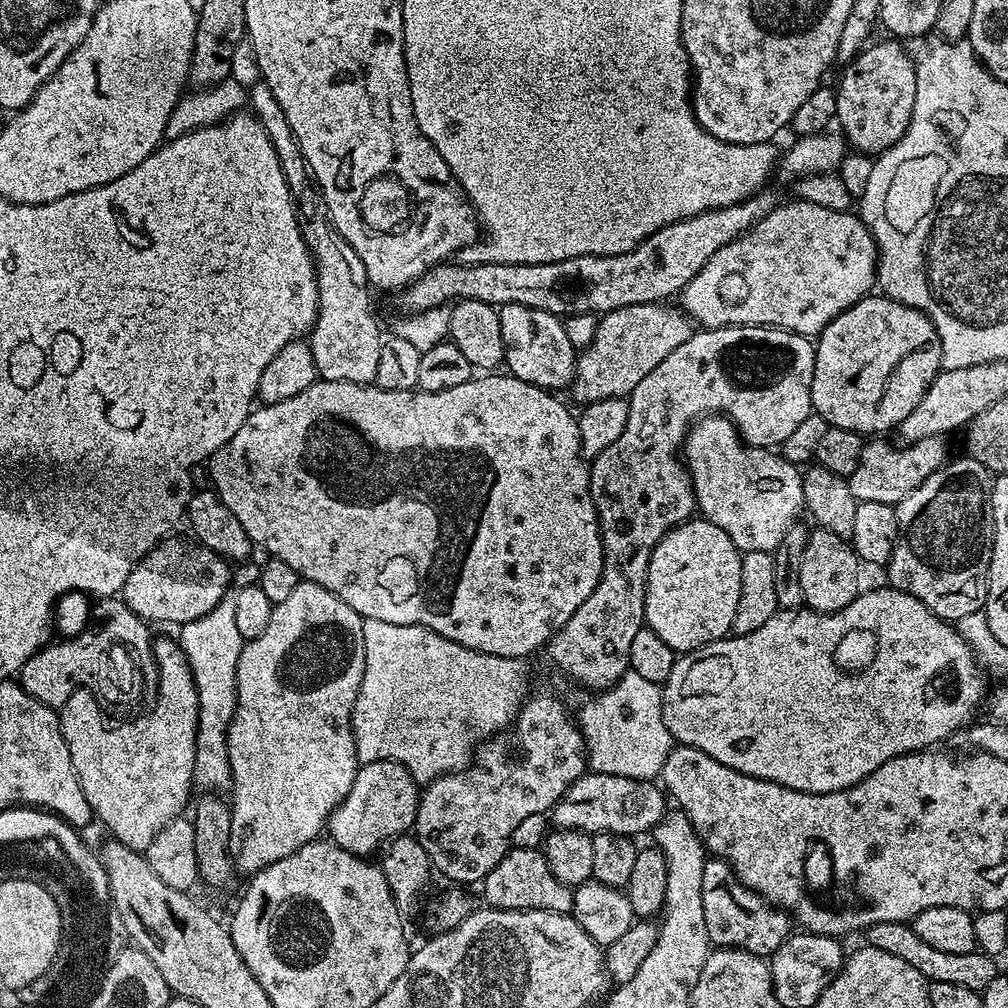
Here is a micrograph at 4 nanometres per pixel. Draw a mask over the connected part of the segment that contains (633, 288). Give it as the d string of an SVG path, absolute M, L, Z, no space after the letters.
M769 190L755 192L749 200L738 202L734 206L706 210L697 216L674 222L646 238L634 250L626 254L613 256L579 256L566 258L562 262L538 262L537 264L507 264L506 262L490 262L489 264L461 264L445 262L435 264L429 272L423 272L415 282L399 293L400 304L405 313L425 312L442 304L457 300L477 300L493 306L501 304L517 304L530 306L534 310L546 310L550 314L567 318L574 314L594 312L603 314L613 312L622 306L638 306L639 304L659 304L679 297L680 291L714 258L714 254L726 246L726 242L734 242L747 228L752 228L759 220L766 218L770 210L774 210L778 197Z

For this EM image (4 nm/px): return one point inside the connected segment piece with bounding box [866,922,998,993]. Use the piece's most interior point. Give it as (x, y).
(976, 970)

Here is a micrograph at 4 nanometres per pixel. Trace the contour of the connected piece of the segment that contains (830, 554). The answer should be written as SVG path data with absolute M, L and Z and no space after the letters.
M817 527L809 531L806 554L802 554L802 594L804 603L814 612L837 612L860 595L860 568L862 561L852 549L851 543L830 530Z

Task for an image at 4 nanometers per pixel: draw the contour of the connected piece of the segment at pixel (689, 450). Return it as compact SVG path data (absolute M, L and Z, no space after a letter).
M723 414L701 416L693 423L684 437L682 459L688 469L688 477L692 479L692 492L696 495L699 515L718 526L718 530L726 530L741 553L773 553L786 530L790 530L790 526L797 523L805 511L801 469L775 451L746 444L735 424Z

